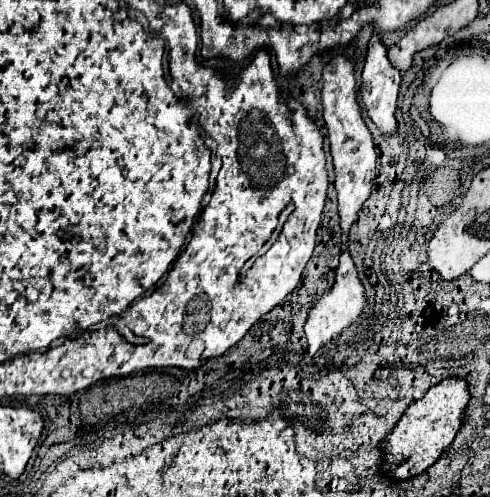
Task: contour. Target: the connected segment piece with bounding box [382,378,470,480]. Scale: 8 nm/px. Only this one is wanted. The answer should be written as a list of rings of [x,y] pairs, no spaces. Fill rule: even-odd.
[[[446,378],[434,384],[420,400],[412,402],[396,428],[382,442],[382,448],[386,452],[386,462],[382,466],[384,472],[388,472],[388,476],[396,480],[406,480],[410,476],[422,474],[428,466],[432,466],[462,428],[468,402],[470,392],[468,384],[462,378]]]

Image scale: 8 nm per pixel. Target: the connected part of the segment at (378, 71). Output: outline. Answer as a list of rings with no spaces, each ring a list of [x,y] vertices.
[[[378,34],[372,36],[370,46],[368,46],[368,54],[366,54],[366,64],[362,70],[362,86],[360,86],[360,94],[362,94],[362,102],[366,106],[368,118],[376,124],[376,128],[386,136],[392,138],[398,130],[398,122],[396,122],[396,100],[398,100],[398,90],[400,90],[400,80],[402,76],[392,68],[388,56],[386,56],[386,48],[380,42]]]

